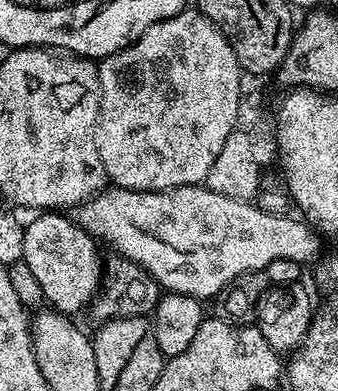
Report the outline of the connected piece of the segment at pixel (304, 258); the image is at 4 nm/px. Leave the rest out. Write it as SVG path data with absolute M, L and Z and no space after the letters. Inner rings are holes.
M197 184L164 192L134 192L128 188L107 186L83 201L73 212L76 224L80 224L96 241L107 243L112 253L140 264L159 283L160 289L196 298L214 298L226 284L233 282L233 278L246 272L264 271L269 262L288 260L307 266L310 260L318 261L321 245L318 231L302 219L294 220L293 216L269 214L261 210L258 203L225 198L225 194L217 194Z

